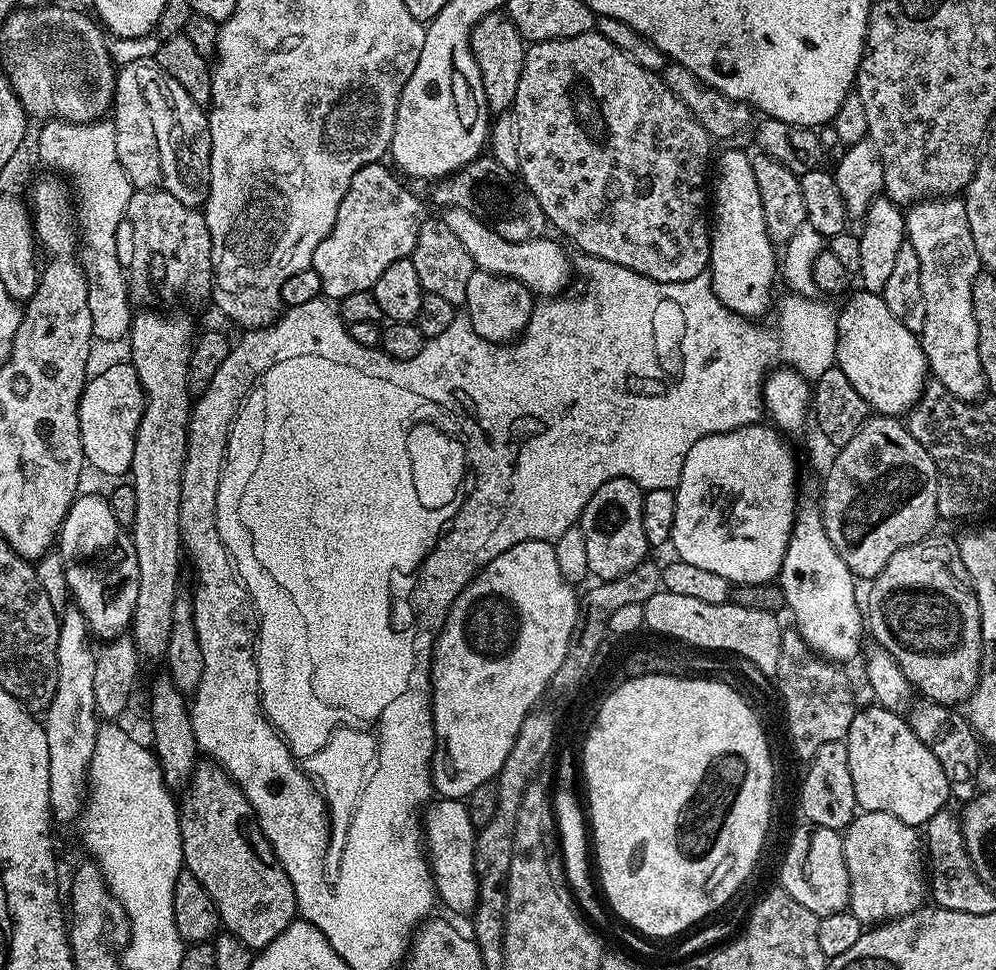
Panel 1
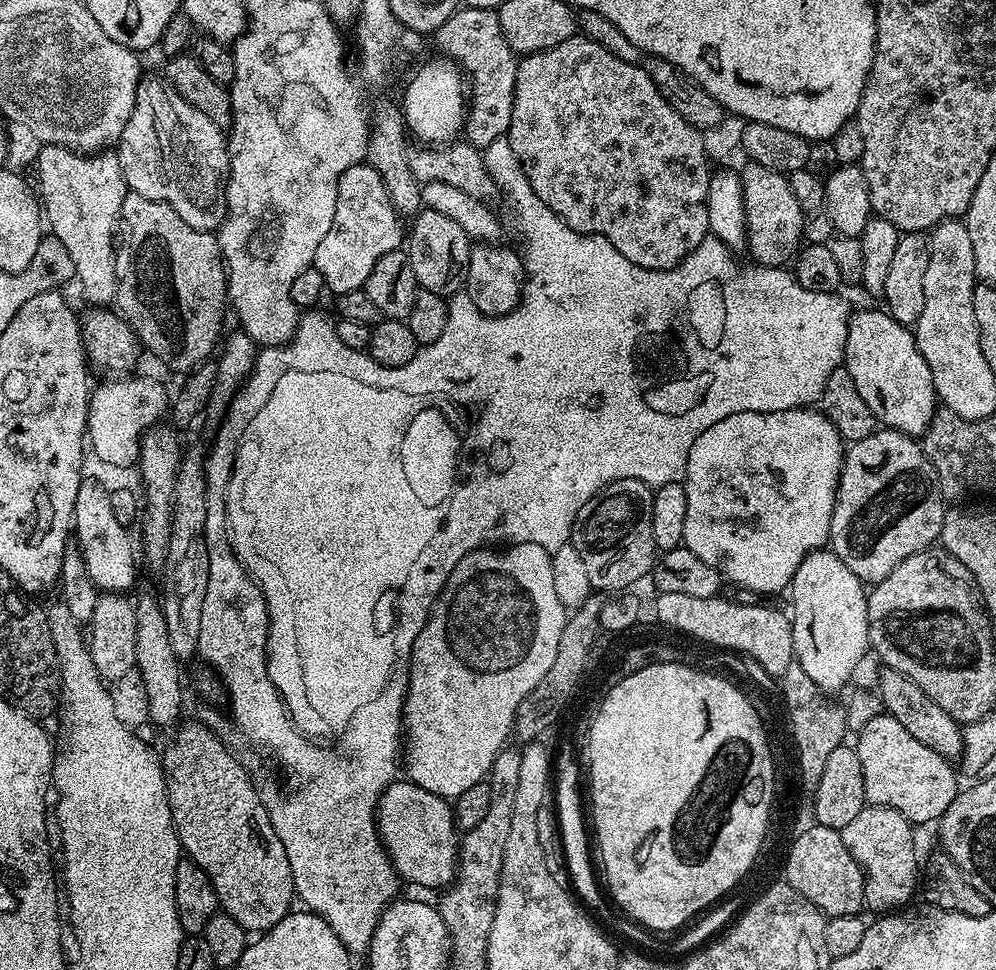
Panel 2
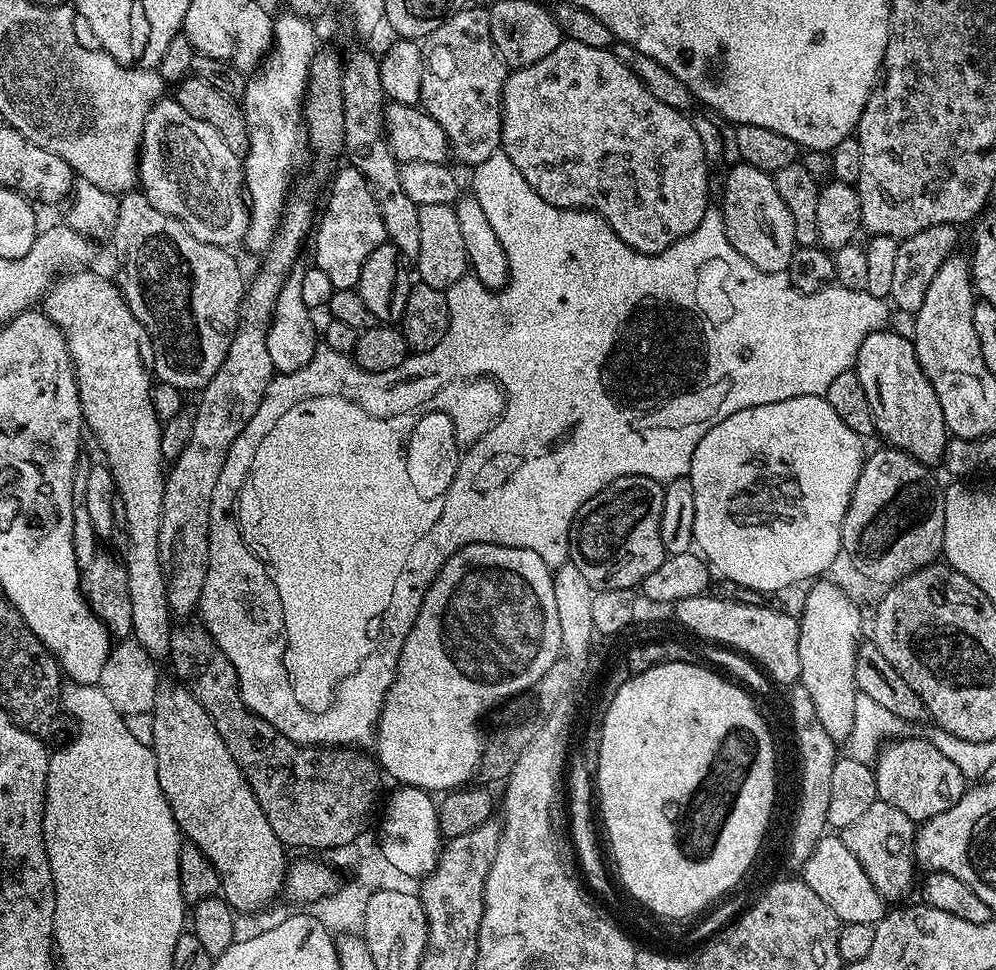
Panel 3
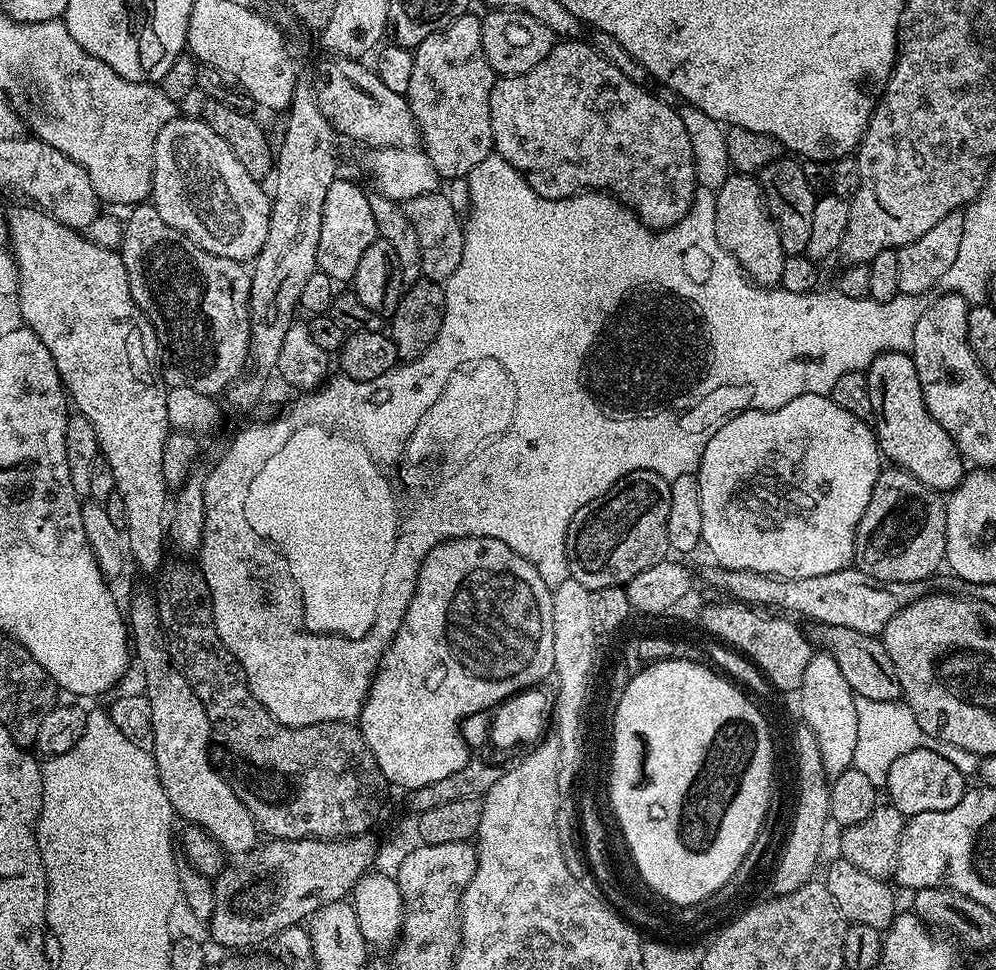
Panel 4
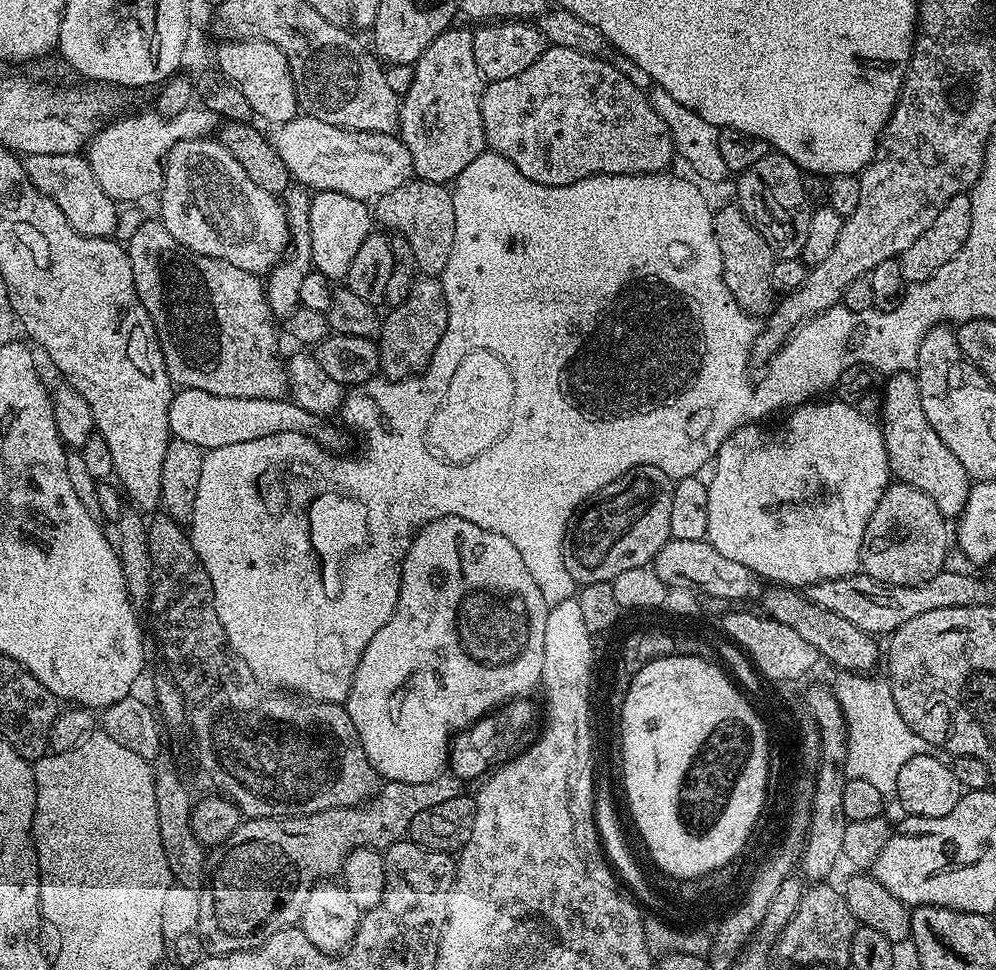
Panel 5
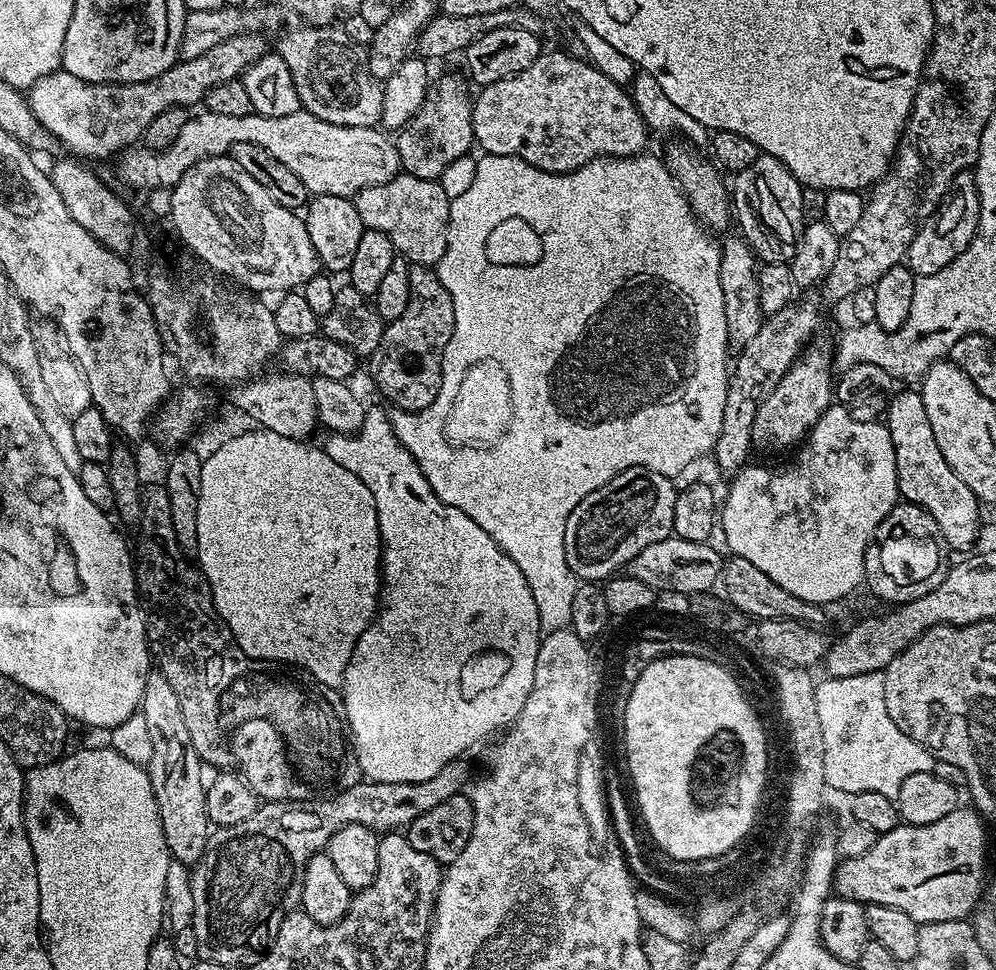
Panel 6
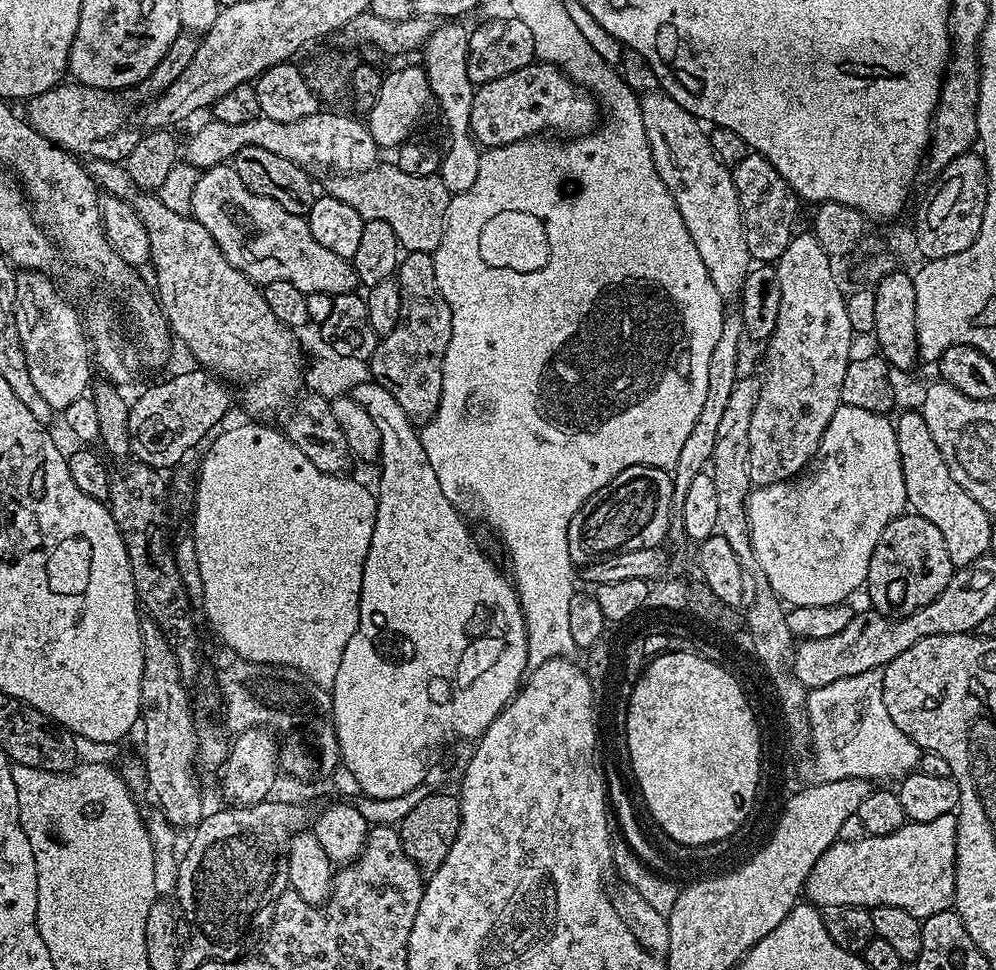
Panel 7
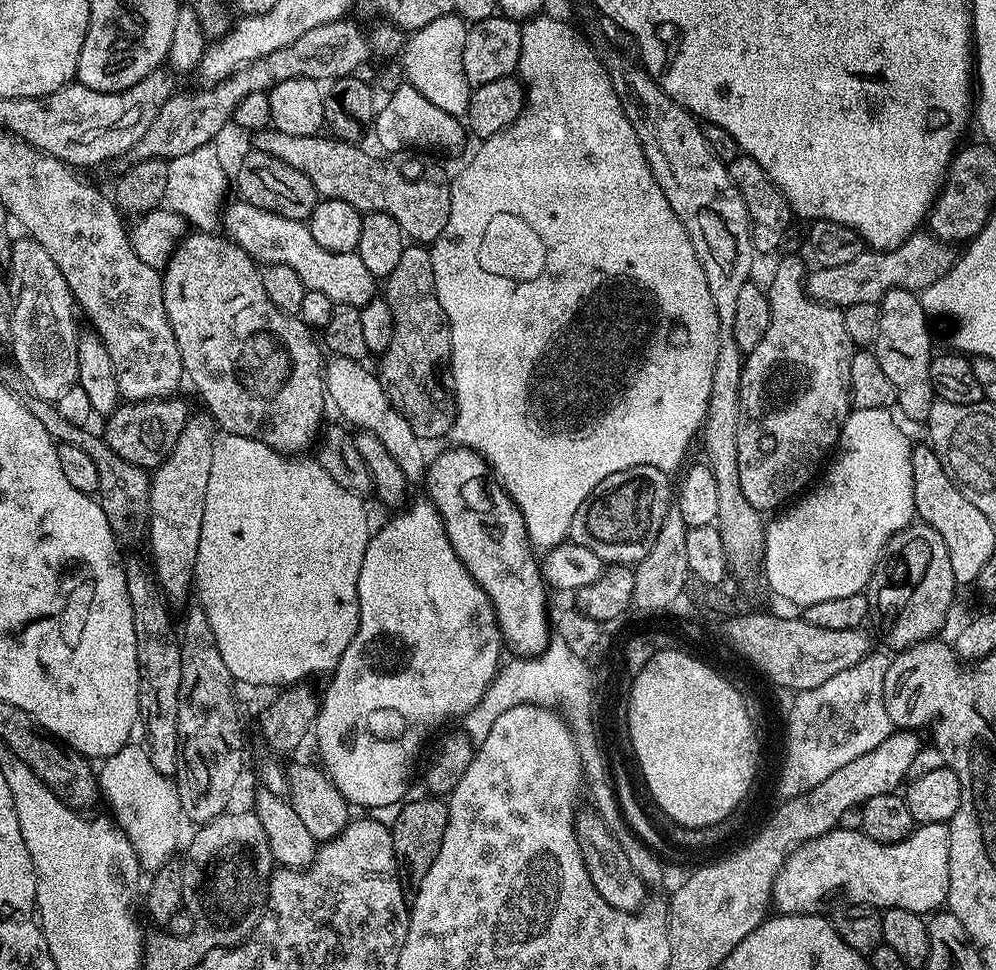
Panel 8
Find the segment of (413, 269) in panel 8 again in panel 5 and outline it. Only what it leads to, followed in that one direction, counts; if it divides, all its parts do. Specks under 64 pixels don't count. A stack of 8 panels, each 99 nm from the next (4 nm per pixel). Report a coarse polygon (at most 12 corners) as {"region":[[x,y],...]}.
{"region":[[421,275],[383,317],[380,370],[408,380],[427,368],[448,303]]}

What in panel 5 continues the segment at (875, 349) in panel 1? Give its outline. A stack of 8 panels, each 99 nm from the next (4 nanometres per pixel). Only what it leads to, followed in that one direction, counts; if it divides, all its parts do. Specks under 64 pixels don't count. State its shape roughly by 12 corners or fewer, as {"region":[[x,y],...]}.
{"region":[[912,372],[882,392],[888,471],[959,518],[968,471],[934,434]]}

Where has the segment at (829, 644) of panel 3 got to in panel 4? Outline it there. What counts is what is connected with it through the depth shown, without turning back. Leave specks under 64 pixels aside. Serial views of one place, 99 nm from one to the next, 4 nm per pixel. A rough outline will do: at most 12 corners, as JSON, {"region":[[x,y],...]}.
{"region":[[820,650],[798,691],[826,774],[852,767],[858,710],[838,662]]}

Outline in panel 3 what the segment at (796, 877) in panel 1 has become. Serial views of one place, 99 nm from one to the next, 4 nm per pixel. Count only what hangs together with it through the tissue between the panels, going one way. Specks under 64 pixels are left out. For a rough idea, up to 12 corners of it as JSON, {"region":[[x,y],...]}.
{"region":[[826,834],[802,879],[841,924],[875,926],[886,901],[839,835]]}

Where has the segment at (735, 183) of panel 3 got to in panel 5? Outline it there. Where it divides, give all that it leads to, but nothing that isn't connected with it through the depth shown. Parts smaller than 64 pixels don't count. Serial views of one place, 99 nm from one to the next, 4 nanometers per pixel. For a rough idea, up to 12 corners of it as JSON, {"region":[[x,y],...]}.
{"region":[[735,203],[715,209],[724,281],[751,316],[774,307],[778,257]]}

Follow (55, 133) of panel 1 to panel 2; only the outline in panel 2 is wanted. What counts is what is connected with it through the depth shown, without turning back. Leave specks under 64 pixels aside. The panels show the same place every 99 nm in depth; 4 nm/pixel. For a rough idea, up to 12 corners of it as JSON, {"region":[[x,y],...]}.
{"region":[[41,147],[51,235],[92,306],[115,301],[112,231],[130,191],[115,151]]}

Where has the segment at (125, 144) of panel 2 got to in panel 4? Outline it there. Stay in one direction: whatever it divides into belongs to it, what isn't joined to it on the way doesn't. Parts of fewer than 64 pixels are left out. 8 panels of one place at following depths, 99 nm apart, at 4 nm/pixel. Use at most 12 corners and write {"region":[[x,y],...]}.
{"region":[[184,114],[154,142],[150,203],[202,250],[251,262],[272,202]]}

